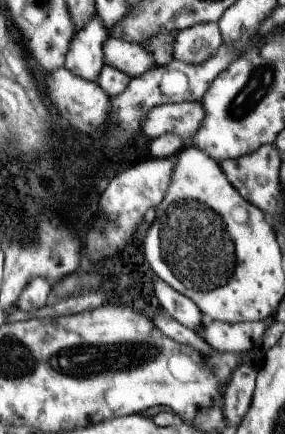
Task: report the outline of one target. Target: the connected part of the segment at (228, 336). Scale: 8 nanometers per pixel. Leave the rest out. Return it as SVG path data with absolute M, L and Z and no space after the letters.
M202 316L200 327L196 329L196 335L202 337L210 349L218 351L218 353L242 353L242 351L249 351L251 348L258 349L262 334L267 326L268 322L263 321L229 324Z

